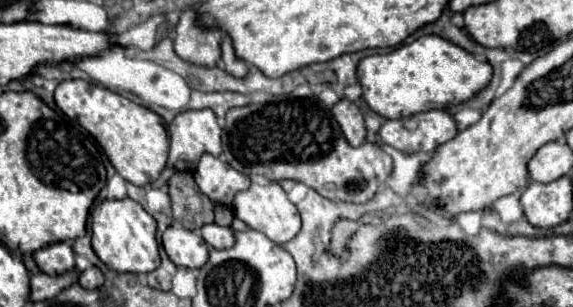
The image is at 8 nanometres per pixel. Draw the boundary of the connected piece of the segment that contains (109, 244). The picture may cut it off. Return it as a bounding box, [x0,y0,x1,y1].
[92,197,160,273]

